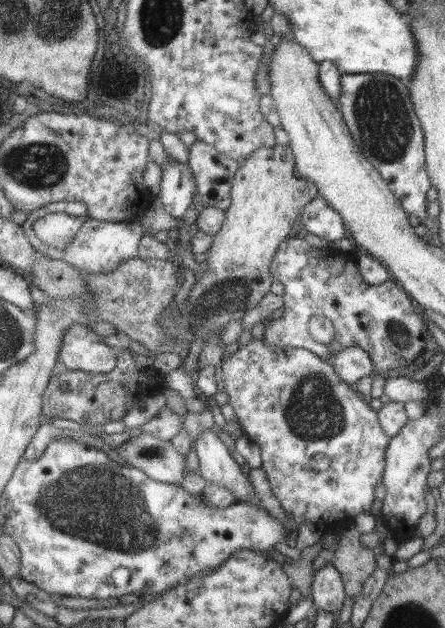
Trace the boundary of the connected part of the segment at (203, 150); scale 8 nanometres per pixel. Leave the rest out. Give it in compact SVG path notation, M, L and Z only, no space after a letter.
M196 140L188 148L186 166L194 176L198 200L204 206L228 209L232 177L239 163L216 151L212 145Z

